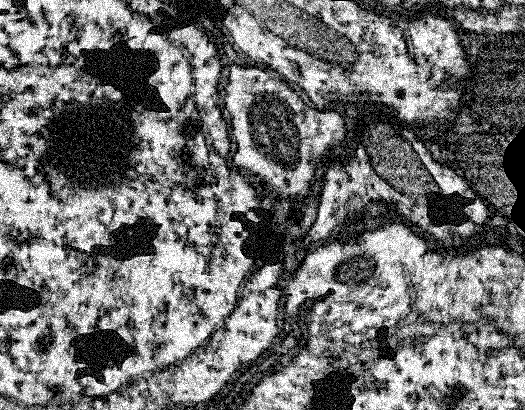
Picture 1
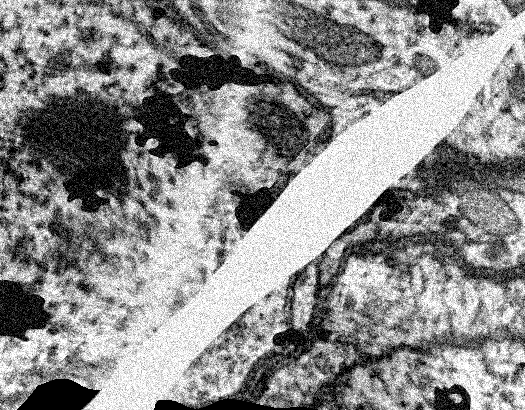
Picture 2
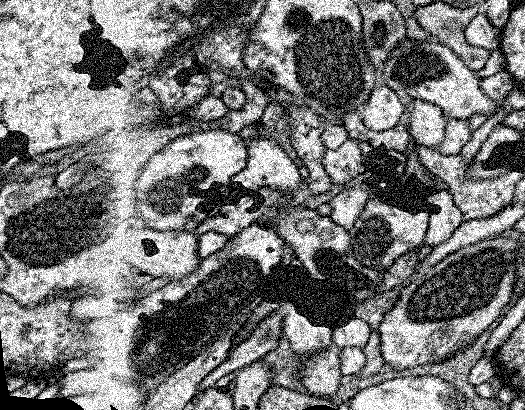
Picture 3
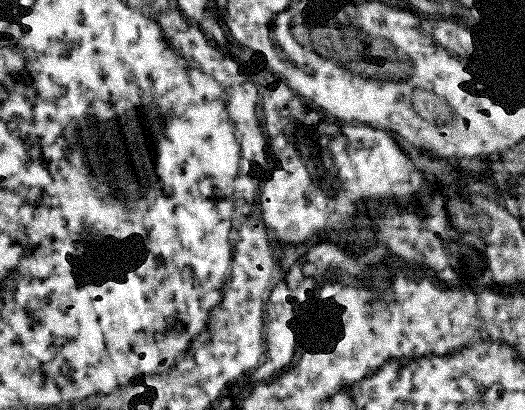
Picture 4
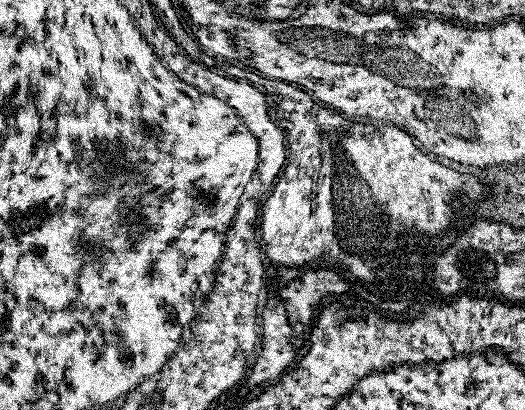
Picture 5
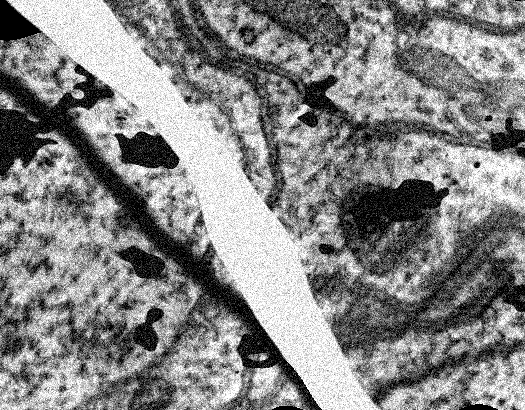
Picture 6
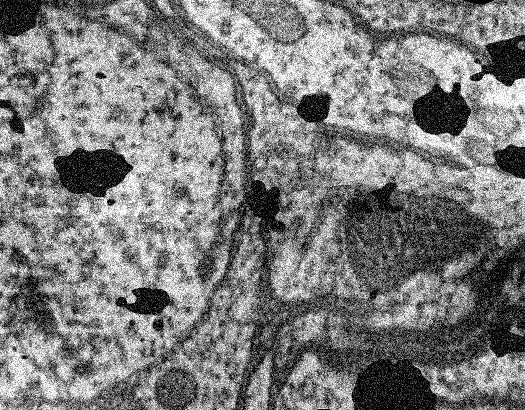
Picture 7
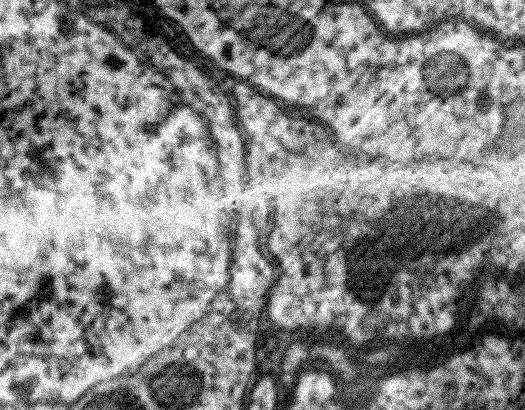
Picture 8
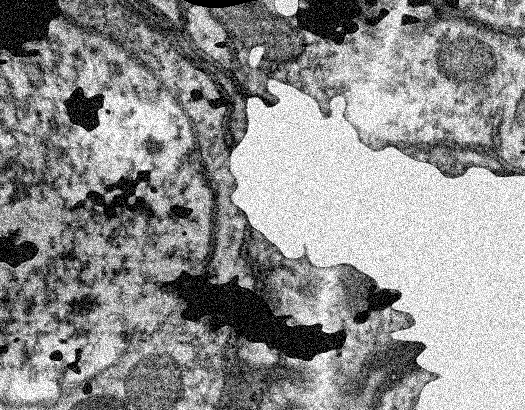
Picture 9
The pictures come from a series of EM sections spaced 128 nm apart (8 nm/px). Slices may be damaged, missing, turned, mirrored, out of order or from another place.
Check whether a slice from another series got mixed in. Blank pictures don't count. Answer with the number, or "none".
3

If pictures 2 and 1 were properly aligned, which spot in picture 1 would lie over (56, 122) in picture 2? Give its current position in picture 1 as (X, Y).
(79, 130)

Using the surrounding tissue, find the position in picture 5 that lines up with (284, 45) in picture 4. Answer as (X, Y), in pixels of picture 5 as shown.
(289, 57)

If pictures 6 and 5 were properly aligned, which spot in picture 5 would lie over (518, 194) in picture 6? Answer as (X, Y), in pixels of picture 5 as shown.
(502, 210)

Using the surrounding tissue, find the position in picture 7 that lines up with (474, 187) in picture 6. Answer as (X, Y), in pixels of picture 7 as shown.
(476, 198)

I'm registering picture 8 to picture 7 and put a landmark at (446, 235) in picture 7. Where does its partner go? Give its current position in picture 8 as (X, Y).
(424, 231)

